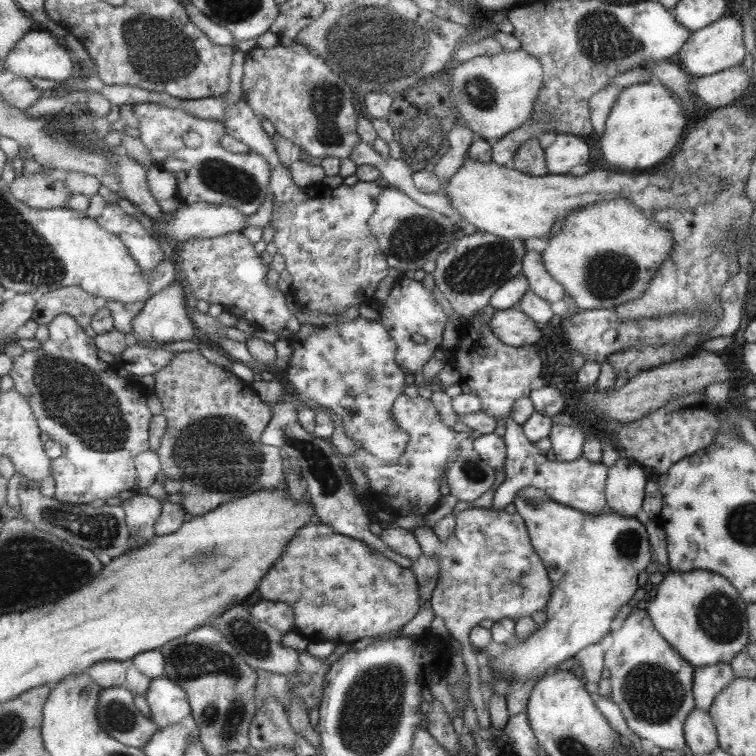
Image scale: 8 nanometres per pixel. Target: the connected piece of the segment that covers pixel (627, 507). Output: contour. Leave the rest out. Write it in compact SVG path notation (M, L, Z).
M628 456L620 457L608 469L605 498L609 510L628 517L636 517L643 509L645 487L651 478L650 472Z

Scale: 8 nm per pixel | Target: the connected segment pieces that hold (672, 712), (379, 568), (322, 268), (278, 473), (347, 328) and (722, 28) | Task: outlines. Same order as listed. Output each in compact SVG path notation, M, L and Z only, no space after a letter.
M633 608L618 631L611 631L612 646L605 652L604 666L610 673L611 700L620 708L623 717L638 737L648 738L657 748L683 750L686 745L684 723L695 709L693 678L695 666L682 658L682 655L658 632L647 610Z
M324 522L308 524L302 528L293 543L289 545L258 590L263 599L273 602L288 602L297 613L298 631L314 642L332 641L339 644L355 645L370 636L394 632L412 622L423 608L422 590L418 576L411 568L403 567L398 561L376 551L365 541L337 532Z
M247 95L228 108L228 118L228 134L248 143L251 150L264 155L272 164L275 202L272 226L276 233L271 244L273 250L287 255L288 271L293 277L291 293L300 308L341 314L350 306L376 301L382 280L393 268L370 224L386 184L359 180L355 185L323 186L321 193L308 194L307 187L297 184L292 168L280 160L274 138L264 130Z
M182 351L172 364L156 372L155 393L164 404L169 427L159 453L166 477L179 481L183 487L183 506L195 517L208 515L230 502L254 495L269 488L289 491L290 484L284 472L282 448L264 444L262 438L274 420L274 406L266 402L252 383L238 378L234 372L214 364L202 351Z
M359 316L357 319L346 320L341 322L336 322L329 325L303 325L302 329L293 334L294 339L299 343L297 345L294 358L288 369L288 378L298 389L298 392L306 398L316 399L316 401L322 403L322 406L325 410L331 411L333 414L338 413L338 415L344 418L344 423L346 423L346 431L348 431L348 436L354 439L358 445L364 445L368 451L373 452L374 455L384 459L385 464L398 464L400 459L406 454L406 451L409 450L410 441L413 439L410 432L406 431L400 424L395 416L397 400L404 395L406 392L406 375L408 371L404 369L401 364L397 361L397 354L399 350L398 341L394 339L393 333L390 332L390 329L381 321L370 320L370 318L365 318Z
M728 14L713 24L690 34L690 38L682 45L676 60L695 78L741 66L749 50L749 46L743 40L743 28L740 22Z

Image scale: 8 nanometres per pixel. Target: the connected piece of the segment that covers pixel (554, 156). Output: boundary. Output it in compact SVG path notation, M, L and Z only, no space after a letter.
M557 134L556 139L545 149L546 164L552 174L568 174L574 166L586 164L590 158L590 146L580 135Z

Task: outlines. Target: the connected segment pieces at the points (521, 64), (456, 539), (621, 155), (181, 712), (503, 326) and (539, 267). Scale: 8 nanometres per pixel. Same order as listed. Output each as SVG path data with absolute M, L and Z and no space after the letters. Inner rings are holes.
M521 48L514 52L502 50L493 56L476 56L467 62L455 63L451 70L454 96L458 96L458 108L462 108L462 116L466 116L466 124L477 137L492 142L501 139L516 128L521 128L531 118L536 99L538 99L538 91L544 80L542 64Z
M468 508L456 515L456 524L454 534L445 542L438 538L433 528L422 526L415 528L414 532L424 554L437 557L442 564L431 606L435 614L444 620L450 636L463 646L461 653L470 677L468 695L479 725L491 730L483 681L479 675L481 660L478 648L470 642L470 633L482 620L516 621L545 610L553 584L545 564L532 547L520 513L508 514L504 509Z
M650 80L623 87L600 138L600 154L610 166L622 170L634 172L652 168L674 152L690 123L683 106L676 102L672 92L662 82Z
M170 678L153 680L146 698L152 712L151 717L161 729L176 725L193 715L190 693Z
M516 307L495 310L490 328L504 344L517 347L534 345L543 335L536 322Z
M526 251L522 259L522 273L529 282L529 289L548 302L558 302L565 298L565 288L546 271L541 252Z

